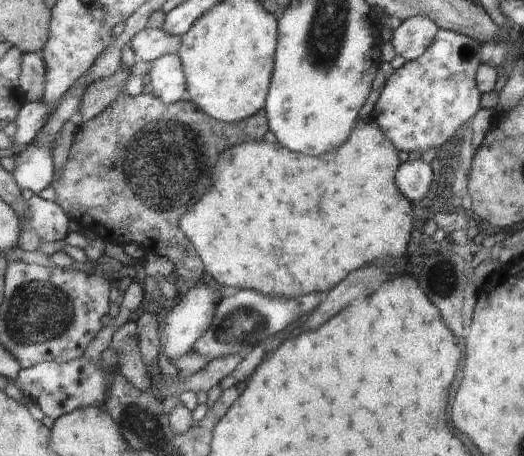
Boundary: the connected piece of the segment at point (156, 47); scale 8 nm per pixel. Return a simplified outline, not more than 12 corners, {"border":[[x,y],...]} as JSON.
{"border":[[146,26],[129,40],[137,60],[178,52],[181,37]]}

